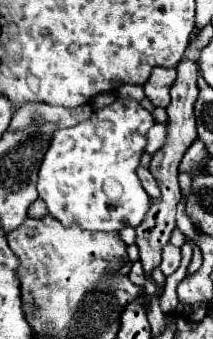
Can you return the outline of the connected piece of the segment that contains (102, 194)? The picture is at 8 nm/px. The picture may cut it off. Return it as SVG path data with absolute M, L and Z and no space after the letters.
M117 99L115 103L97 109L87 121L77 123L69 129L59 129L53 133L53 141L45 153L45 161L39 169L37 191L47 203L49 213L67 225L79 225L91 231L121 231L125 227L137 227L145 219L151 201L141 185L137 169L141 167L141 157L147 149L147 133L155 125L151 111L141 107L135 99Z

